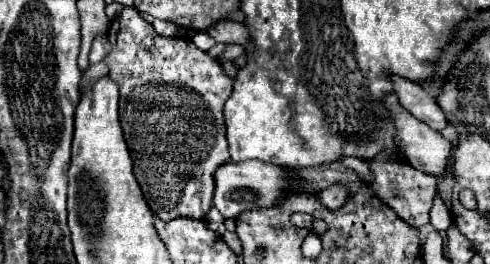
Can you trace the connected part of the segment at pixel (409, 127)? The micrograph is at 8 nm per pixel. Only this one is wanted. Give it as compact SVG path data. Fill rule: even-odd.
M394 94L386 96L384 104L394 116L400 146L406 154L408 164L436 178L444 176L450 162L450 142L444 140L430 126L416 120L408 110L404 110Z

